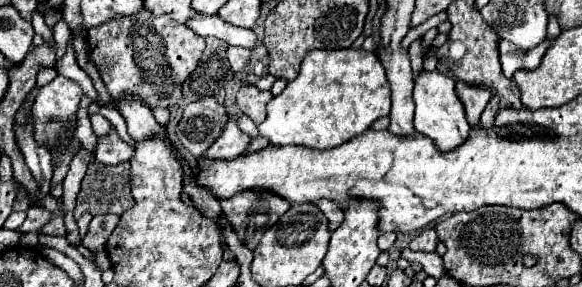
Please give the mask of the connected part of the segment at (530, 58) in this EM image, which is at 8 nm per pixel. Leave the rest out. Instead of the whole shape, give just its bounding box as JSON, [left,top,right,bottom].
[498,39,554,79]

